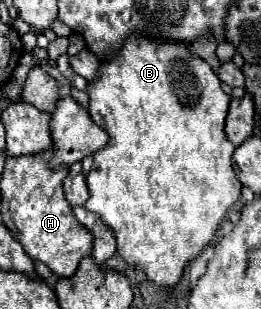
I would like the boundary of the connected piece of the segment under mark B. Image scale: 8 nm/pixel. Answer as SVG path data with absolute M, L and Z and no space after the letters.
M128 37L128 41L124 41L124 45L120 47L120 53L116 53L116 57L108 57L102 61L98 75L94 81L88 83L88 111L94 119L96 125L100 125L102 129L108 131L110 141L104 149L94 153L94 165L92 171L86 177L88 189L90 189L90 199L86 201L86 209L92 213L98 213L102 217L102 221L114 229L116 233L116 241L118 241L118 253L132 265L140 265L140 269L146 273L146 277L162 287L172 287L180 281L182 271L186 267L186 263L196 257L204 245L212 239L216 227L220 225L220 221L224 219L228 207L240 197L240 181L236 177L236 171L232 167L232 153L234 153L234 145L226 139L224 133L224 119L226 119L226 111L230 105L230 97L222 91L220 87L220 79L218 75L212 71L212 67L200 59L198 55L192 53L190 45L164 45L164 41L148 41L148 37Z

